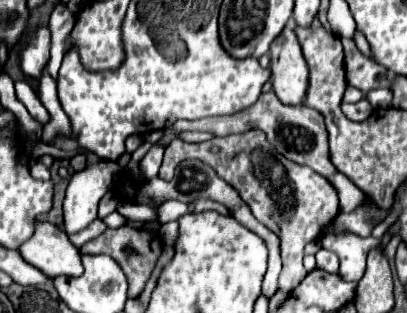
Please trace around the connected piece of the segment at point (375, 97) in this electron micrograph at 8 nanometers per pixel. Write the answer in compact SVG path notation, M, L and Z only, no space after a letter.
M378 88L368 92L368 102L372 108L388 108L390 106L390 92L386 88Z

